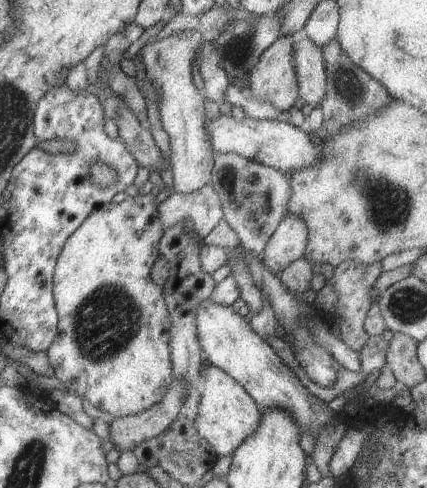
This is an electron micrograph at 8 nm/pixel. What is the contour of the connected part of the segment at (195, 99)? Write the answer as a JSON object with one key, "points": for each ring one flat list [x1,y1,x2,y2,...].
{"points":[[186,30,176,32,164,39,150,40,146,42,141,49,142,62,145,64,147,78,156,85,156,94,158,97,158,109,161,116,161,121,164,131,168,133,171,147,171,169,173,173,174,192,178,194,194,193,197,189,211,183,212,170,215,162,215,151,212,147,212,141,206,137,205,116,205,96,202,91,194,86,192,80,192,66,197,54,198,46,203,43,204,39,209,36,204,36,198,31]]}

